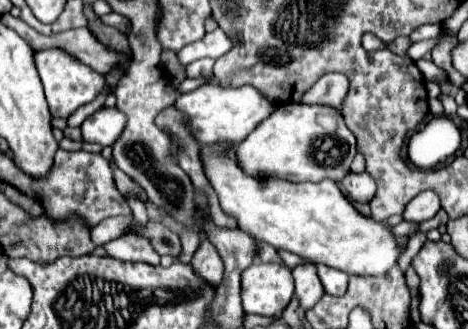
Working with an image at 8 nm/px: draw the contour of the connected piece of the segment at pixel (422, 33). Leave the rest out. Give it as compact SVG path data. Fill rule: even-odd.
M423 24L411 34L411 44L419 42L419 40L435 38L435 36L439 36L439 32L441 32L441 24Z

